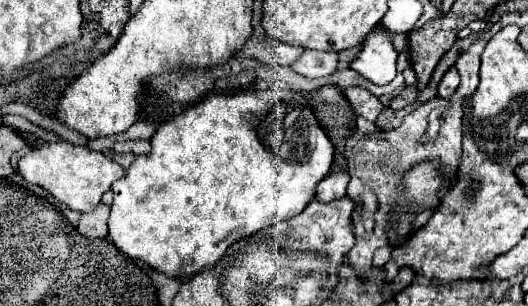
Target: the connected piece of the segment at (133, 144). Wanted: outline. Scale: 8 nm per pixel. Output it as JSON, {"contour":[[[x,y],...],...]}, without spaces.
{"contour":[[[134,139],[134,141],[124,141],[116,143],[112,147],[116,153],[134,153],[134,155],[146,155],[150,151],[150,141],[148,139]]]}

